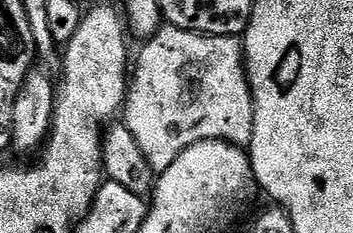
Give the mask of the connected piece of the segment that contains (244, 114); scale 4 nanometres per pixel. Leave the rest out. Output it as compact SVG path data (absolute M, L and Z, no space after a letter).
M166 25L157 31L152 38L144 43L145 48L135 54L135 65L131 70L129 93L123 107L123 125L129 129L131 136L135 136L135 144L143 152L143 156L153 167L154 171L160 172L171 168L175 160L185 150L200 142L227 142L231 146L240 148L248 147L253 135L253 93L249 88L249 78L245 74L245 56L243 46L236 38L207 38L204 34L191 34L186 30L176 30L174 26Z

